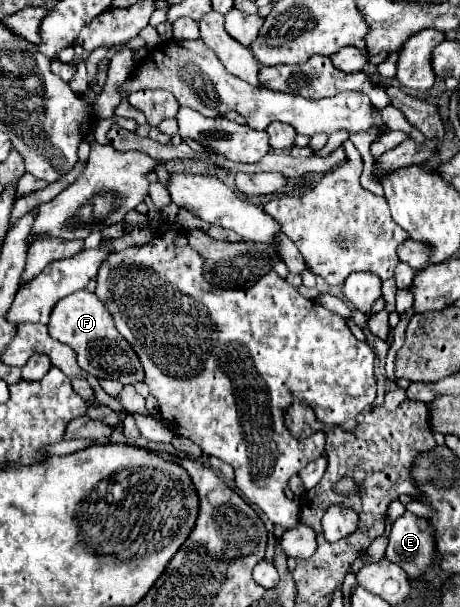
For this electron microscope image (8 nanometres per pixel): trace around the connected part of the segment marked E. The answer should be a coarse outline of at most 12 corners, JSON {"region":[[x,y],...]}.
{"region":[[404,512],[386,558],[420,578],[436,548],[430,522]]}

